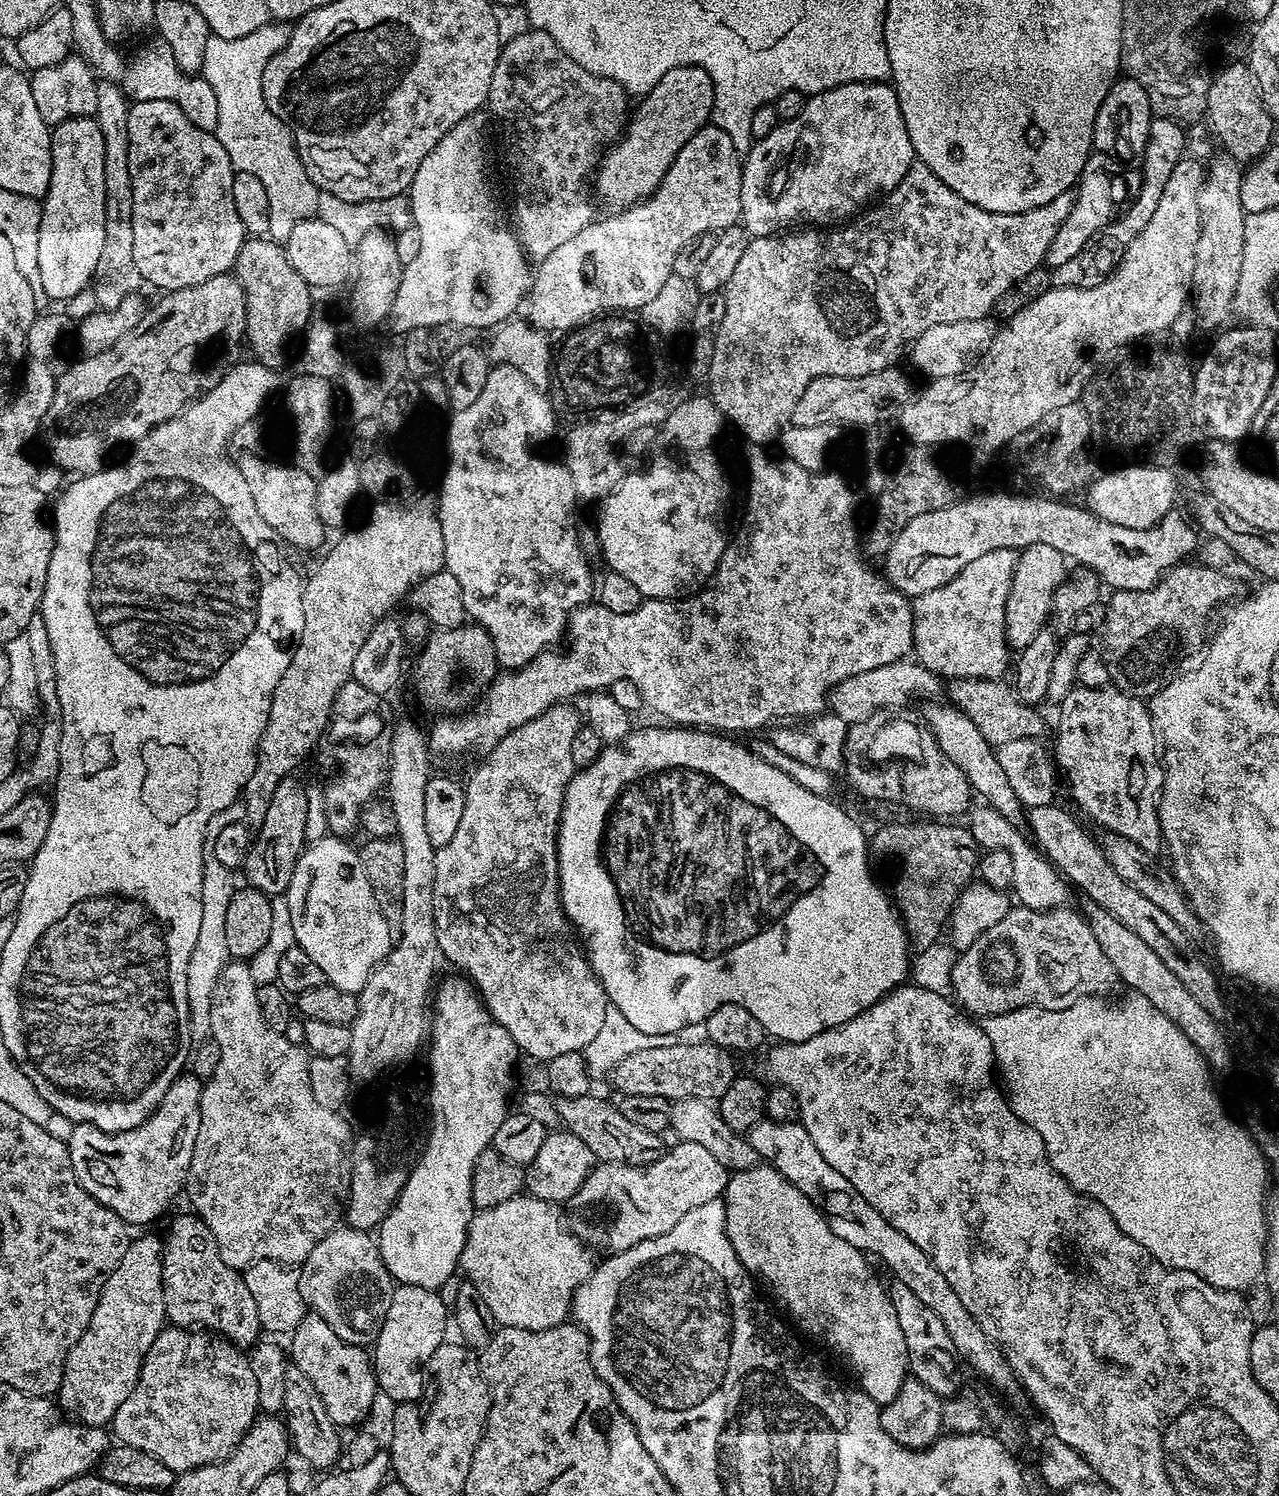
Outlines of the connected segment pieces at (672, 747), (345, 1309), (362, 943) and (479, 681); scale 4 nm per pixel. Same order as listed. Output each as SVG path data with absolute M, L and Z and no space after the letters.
M664 726L668 728L640 728L629 732L626 741L628 749L623 752L623 747L608 746L592 764L579 769L573 775L571 782L564 789L564 809L560 815L560 830L556 834L556 842L560 854L560 901L564 907L564 912L568 915L568 921L573 929L578 933L582 941L583 951L588 958L588 965L594 970L594 974L600 979L600 985L606 990L608 1002L611 1007L622 1010L622 1014L634 1026L634 1030L642 1030L642 1034L650 1034L653 1038L668 1038L671 1032L680 1032L683 1028L688 1028L691 1024L703 1025L714 1010L723 1004L741 1004L762 1022L765 1033L769 1037L777 1036L777 1041L786 1044L797 1044L806 1038L814 1038L814 1034L822 1034L834 1026L842 1026L850 1022L862 1010L874 1006L882 997L887 996L895 988L901 987L910 976L910 937L908 931L904 929L904 922L900 918L900 910L896 907L893 897L887 891L884 892L872 881L872 876L868 873L868 856L870 857L870 840L862 829L856 825L856 820L852 816L847 816L838 805L835 799L825 798L818 794L810 794L810 790L805 790L798 786L782 770L770 766L760 759L755 752L744 748L740 744L735 744L735 739L724 734L717 734L712 730L697 730L691 726Z
M337 1226L327 1232L299 1265L298 1275L305 1305L317 1312L338 1338L361 1346L367 1345L367 1340L375 1341L390 1306L394 1281L382 1262L375 1239L365 1229Z
M327 834L309 843L294 866L286 897L291 925L294 926L295 947L310 954L310 959L322 969L327 983L338 986L338 990L359 993L366 986L371 972L387 958L393 948L394 928L388 925L380 909L378 895L370 888L370 878L366 878L366 870L362 870L359 851L355 847L351 848L348 842L347 839Z
M475 622L460 628L433 631L424 641L412 668L416 696L428 712L463 714L487 692L498 675L498 657L490 634Z

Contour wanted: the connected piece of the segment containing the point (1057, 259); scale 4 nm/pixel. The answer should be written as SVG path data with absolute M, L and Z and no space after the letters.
M1093 151L1084 163L1080 172L1078 189L1075 193L1076 201L1070 210L1070 214L1062 222L1058 234L1054 234L1054 242L1050 250L1044 255L1044 264L1049 269L1063 266L1068 259L1074 258L1094 234L1098 234L1103 228L1115 220L1117 215L1124 211L1126 205L1133 199L1135 193L1140 190L1142 179L1139 171L1131 172L1127 163L1121 162L1098 151Z

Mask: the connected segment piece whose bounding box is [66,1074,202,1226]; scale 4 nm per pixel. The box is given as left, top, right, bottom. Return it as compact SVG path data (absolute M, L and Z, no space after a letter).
M182 1074L177 1078L170 1090L162 1098L162 1102L153 1112L146 1118L146 1122L142 1122L138 1126L134 1126L125 1132L103 1132L93 1124L78 1124L71 1130L72 1133L66 1136L68 1145L68 1153L70 1154L70 1166L74 1166L74 1174L78 1178L78 1182L82 1186L82 1190L86 1190L98 1202L102 1202L102 1206L106 1206L110 1210L114 1210L114 1214L118 1214L118 1218L125 1220L128 1225L136 1226L136 1224L148 1224L151 1220L156 1220L168 1208L168 1203L175 1198L176 1195L181 1195L182 1189L186 1184L188 1175L188 1167L190 1166L190 1158L194 1150L194 1138L198 1130L198 1122L200 1121L200 1103L202 1102L202 1082L198 1077L191 1074Z

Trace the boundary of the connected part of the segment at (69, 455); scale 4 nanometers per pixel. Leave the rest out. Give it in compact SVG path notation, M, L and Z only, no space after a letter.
M225 274L223 276L215 276L201 284L195 284L189 288L182 290L174 290L173 292L161 295L161 300L156 305L149 307L145 311L144 317L136 326L130 329L122 338L118 338L118 342L114 342L114 346L110 346L106 350L102 350L93 356L81 355L77 364L72 364L63 373L62 371L56 377L56 388L53 390L53 398L49 402L46 415L46 425L48 429L44 432L44 440L48 443L48 452L52 455L52 460L60 468L65 468L68 472L76 472L77 477L89 476L91 472L101 472L106 466L104 460L108 456L111 448L116 448L119 444L128 444L139 442L152 428L159 426L160 423L166 422L168 419L174 418L181 411L188 407L201 394L208 392L210 388L215 386L218 379L218 372L212 369L212 355L216 352L216 347L220 343L228 344L231 340L240 340L244 331L244 290L239 284L235 275Z

